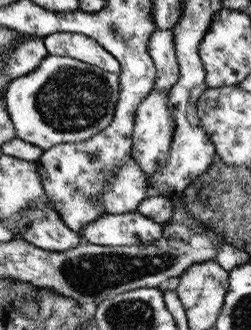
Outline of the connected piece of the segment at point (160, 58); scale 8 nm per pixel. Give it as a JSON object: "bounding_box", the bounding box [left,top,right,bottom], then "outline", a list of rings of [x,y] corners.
{"bounding_box":[147,29,180,91],"outline":[[[172,29],[155,30],[147,42],[147,53],[151,56],[156,69],[152,91],[169,90],[179,79],[180,67],[174,50]]]}

